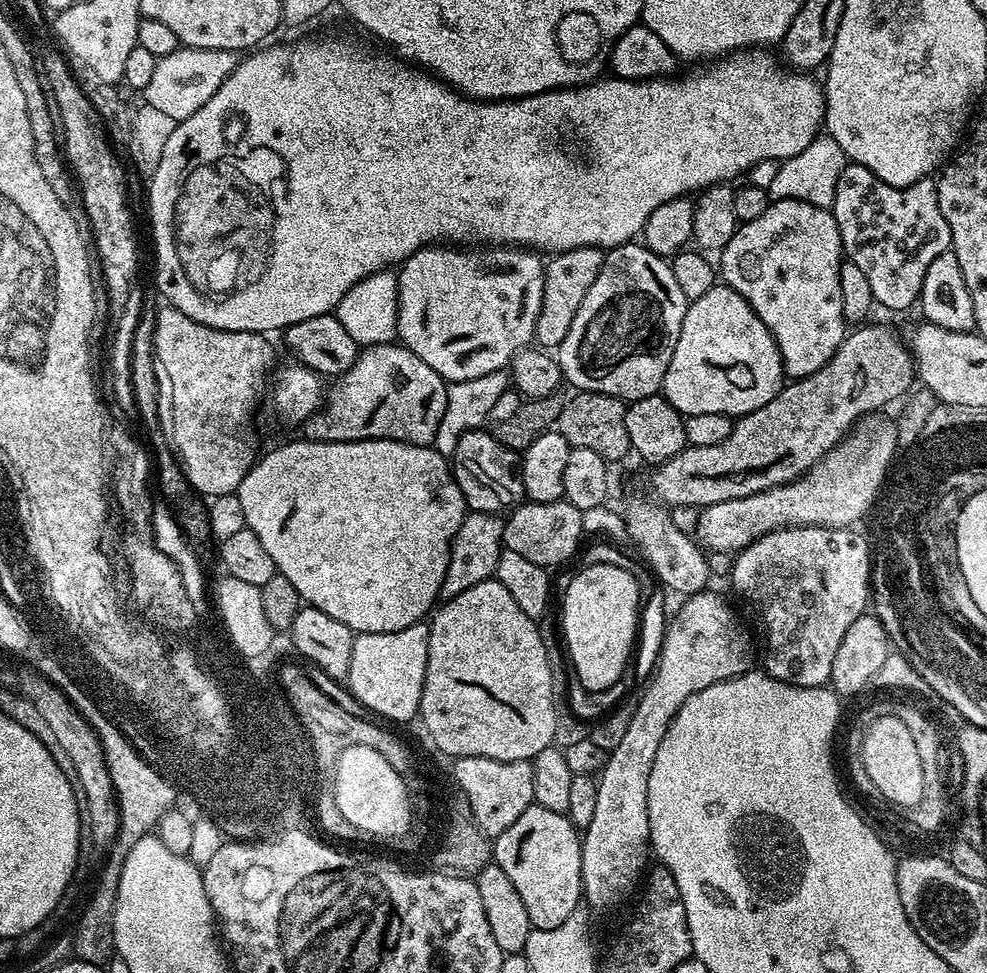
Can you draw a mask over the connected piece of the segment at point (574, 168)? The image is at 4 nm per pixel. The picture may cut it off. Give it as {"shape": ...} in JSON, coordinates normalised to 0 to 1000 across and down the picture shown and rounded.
{"shape":[[[300,41],[297,45],[280,45],[277,49],[272,48],[264,48],[254,55],[248,57],[240,65],[239,71],[233,76],[233,80],[229,80],[229,84],[225,84],[225,88],[221,88],[217,101],[213,101],[213,105],[209,105],[209,109],[205,109],[205,113],[197,113],[197,117],[193,117],[193,121],[179,126],[176,138],[172,138],[171,144],[168,145],[168,151],[164,154],[164,162],[160,162],[160,166],[153,174],[154,186],[150,189],[150,218],[154,221],[154,247],[158,250],[158,296],[170,307],[167,309],[173,316],[184,319],[184,323],[188,323],[188,327],[197,327],[197,331],[205,331],[209,335],[221,339],[277,343],[276,341],[281,340],[280,342],[283,342],[289,337],[298,335],[298,331],[310,331],[310,327],[322,327],[339,322],[342,310],[347,310],[347,306],[351,306],[354,298],[363,290],[367,290],[367,286],[371,286],[380,280],[396,276],[398,273],[404,273],[408,271],[411,265],[415,265],[421,260],[425,255],[442,253],[447,249],[486,247],[482,249],[489,249],[494,253],[526,253],[542,257],[547,261],[552,261],[551,259],[562,261],[590,253],[602,253],[613,257],[625,255],[627,251],[643,248],[651,239],[655,224],[659,224],[659,220],[663,220],[663,216],[667,216],[667,212],[671,212],[671,208],[679,208],[688,201],[708,199],[720,189],[745,186],[745,181],[760,176],[765,169],[770,169],[773,164],[793,166],[804,162],[809,158],[813,158],[813,154],[817,154],[817,150],[821,150],[821,146],[825,146],[835,132],[835,92],[832,83],[826,82],[826,77],[816,76],[810,72],[799,72],[787,59],[786,63],[778,54],[781,52],[775,51],[773,48],[751,51],[722,61],[720,64],[714,65],[717,66],[714,70],[709,70],[706,74],[697,74],[694,78],[682,77],[680,80],[662,80],[660,82],[629,82],[627,80],[612,82],[613,80],[605,80],[598,86],[586,86],[583,90],[562,90],[549,97],[531,99],[527,103],[477,102],[433,73],[406,64],[400,57],[397,57],[398,59],[392,58],[389,53],[380,53],[377,49],[368,49],[365,45],[356,45],[353,41]]]}

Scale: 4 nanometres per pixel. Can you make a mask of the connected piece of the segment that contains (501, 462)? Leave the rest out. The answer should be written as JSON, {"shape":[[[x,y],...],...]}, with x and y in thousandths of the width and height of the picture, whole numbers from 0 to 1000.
{"shape":[[[493,442],[469,445],[464,450],[464,458],[456,480],[458,488],[462,490],[462,497],[470,509],[471,519],[477,525],[511,528],[532,513],[524,466],[501,451]]]}

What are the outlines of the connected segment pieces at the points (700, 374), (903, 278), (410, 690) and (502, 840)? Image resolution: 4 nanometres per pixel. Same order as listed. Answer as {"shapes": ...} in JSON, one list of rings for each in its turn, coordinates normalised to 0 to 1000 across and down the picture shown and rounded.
{"shapes":[[[[729,290],[726,291],[725,295],[715,298],[715,302],[711,302],[711,306],[707,306],[698,311],[695,323],[691,327],[691,339],[687,343],[687,356],[683,356],[683,368],[679,368],[679,376],[673,385],[673,398],[671,400],[672,407],[674,407],[689,424],[693,428],[702,428],[703,425],[727,425],[728,423],[734,423],[737,428],[749,430],[760,425],[764,421],[768,421],[772,417],[776,417],[776,413],[780,413],[780,409],[784,409],[790,404],[795,394],[794,373],[790,367],[788,356],[784,351],[780,339],[776,339],[776,331],[772,331],[772,327],[768,327],[768,323],[764,323],[760,310],[756,310],[756,306],[752,306],[752,302],[748,302],[742,296],[739,296],[737,292]]],[[[859,166],[849,183],[849,195],[845,195],[841,217],[845,228],[849,228],[855,263],[875,279],[877,287],[881,289],[881,298],[886,298],[888,312],[904,321],[916,321],[931,309],[934,286],[938,286],[942,269],[946,269],[950,261],[961,258],[965,253],[963,232],[958,232],[958,224],[954,224],[948,185],[944,183],[931,185],[917,193],[907,193],[881,179],[877,171]]],[[[427,639],[411,643],[411,647],[399,647],[387,652],[367,650],[358,657],[351,706],[361,714],[363,723],[370,724],[377,732],[382,732],[382,734],[377,733],[382,737],[390,736],[393,740],[414,742],[424,736],[434,679],[434,647],[435,642]]],[[[548,826],[538,830],[501,863],[501,886],[513,894],[521,915],[533,930],[540,954],[558,956],[568,952],[590,921],[589,856],[576,845],[574,838],[553,832]]]]}

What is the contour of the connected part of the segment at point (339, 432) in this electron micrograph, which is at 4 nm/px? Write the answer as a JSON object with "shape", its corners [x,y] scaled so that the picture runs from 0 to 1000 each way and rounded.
{"shape":[[[404,351],[375,354],[365,359],[365,367],[331,400],[324,422],[307,433],[307,447],[322,454],[363,454],[364,452],[402,452],[412,456],[441,457],[444,438],[452,425],[454,395],[424,364]]]}

